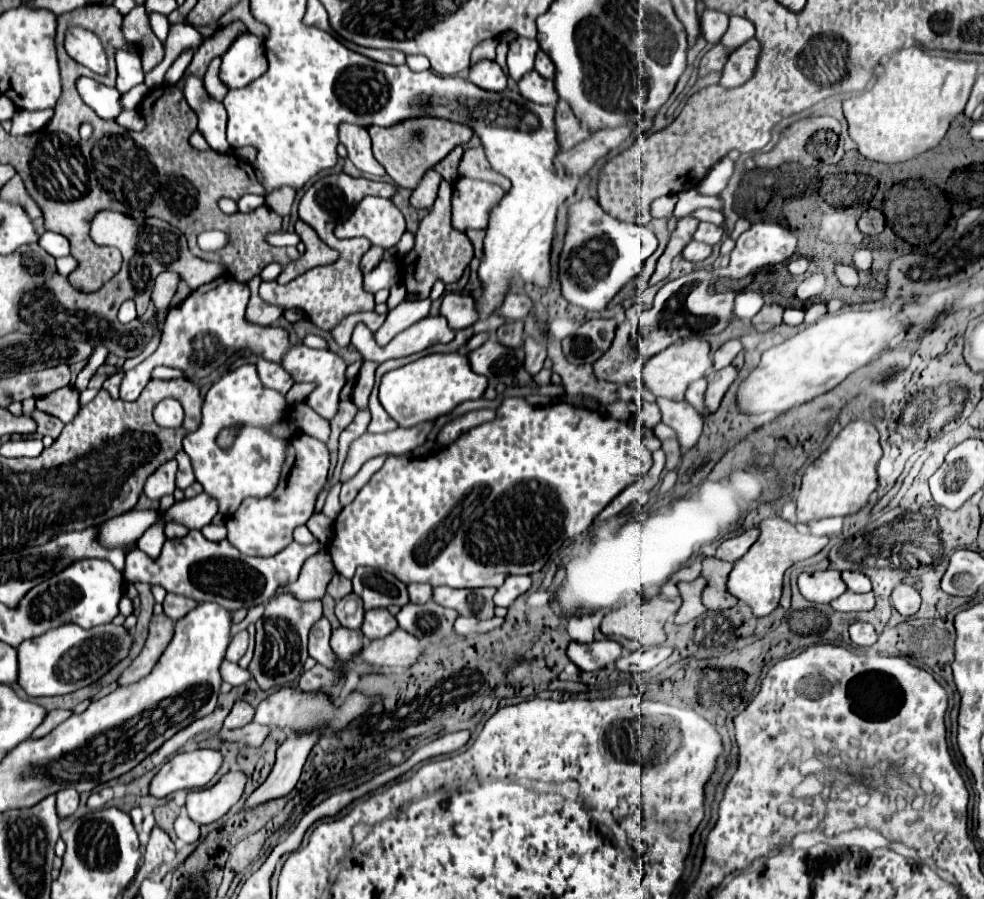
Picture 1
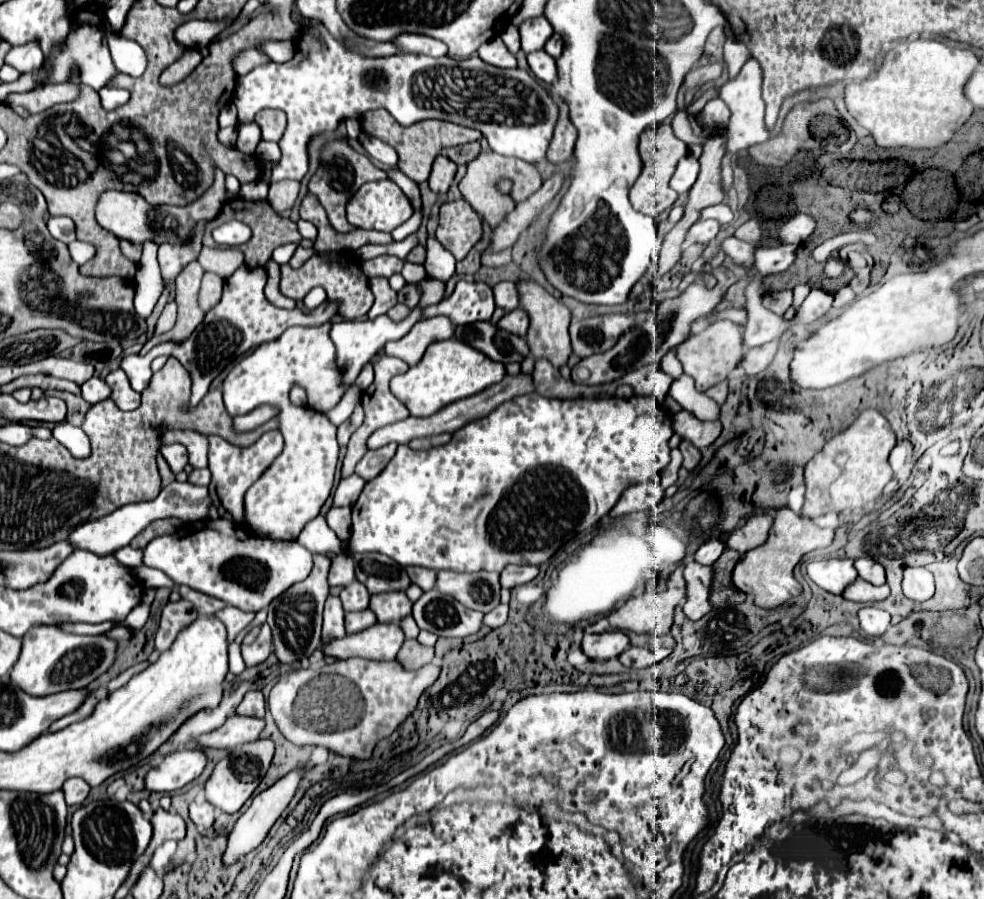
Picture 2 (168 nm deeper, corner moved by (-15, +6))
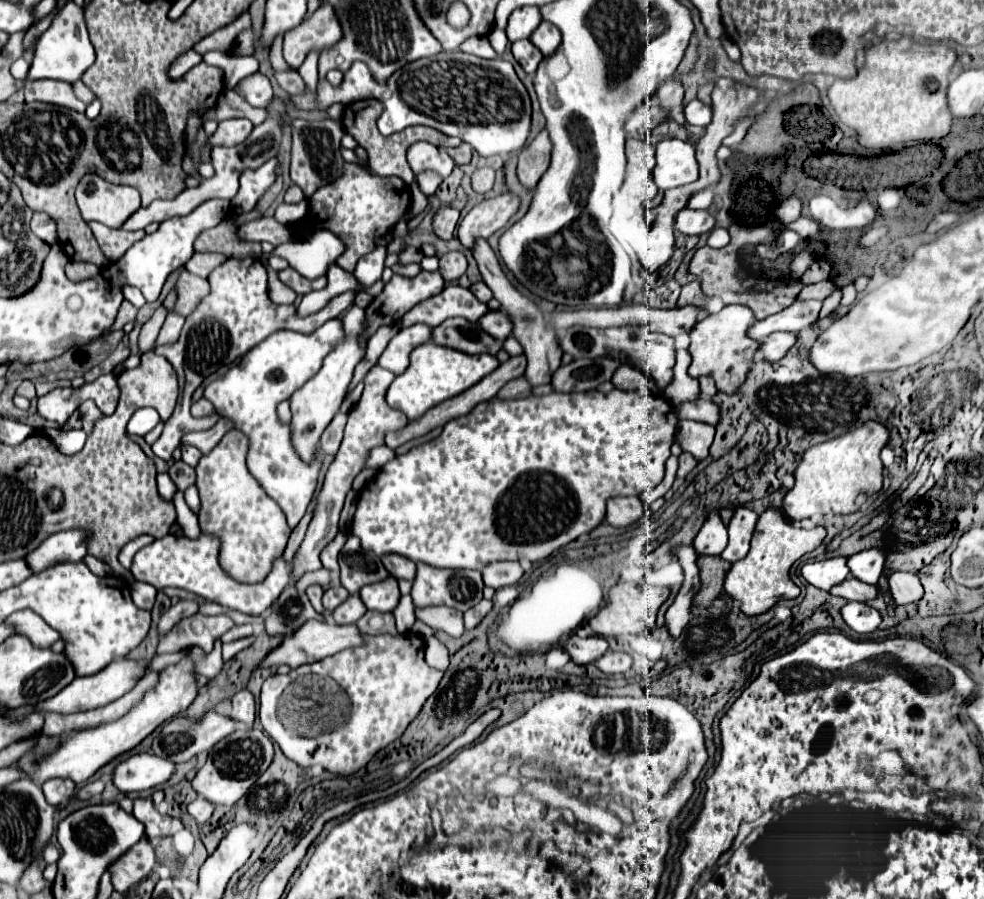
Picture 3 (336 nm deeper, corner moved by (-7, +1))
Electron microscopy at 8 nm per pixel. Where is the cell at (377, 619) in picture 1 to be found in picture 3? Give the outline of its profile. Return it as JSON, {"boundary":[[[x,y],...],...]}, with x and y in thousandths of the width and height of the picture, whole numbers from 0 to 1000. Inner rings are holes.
{"boundary":[[[391,644],[389,648],[379,648],[369,653],[367,669],[373,677],[385,680],[385,682],[399,682],[399,677],[405,673],[405,653],[401,644]]]}

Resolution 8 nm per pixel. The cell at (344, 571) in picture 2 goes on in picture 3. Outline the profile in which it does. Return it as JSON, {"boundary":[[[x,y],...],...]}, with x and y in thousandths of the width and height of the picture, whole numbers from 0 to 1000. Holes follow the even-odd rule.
{"boundary":[[[328,631],[328,633],[324,633],[324,635],[310,637],[310,640],[304,644],[302,653],[304,653],[304,657],[310,657],[314,651],[326,651],[326,653],[332,653],[334,648],[336,648],[336,635]]]}

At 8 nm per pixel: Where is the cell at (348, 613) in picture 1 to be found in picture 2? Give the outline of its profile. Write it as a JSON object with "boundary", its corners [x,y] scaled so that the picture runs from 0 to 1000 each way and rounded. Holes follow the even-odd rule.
{"boundary":[[[357,647],[355,652],[351,652],[347,656],[345,665],[347,665],[351,681],[363,681],[363,679],[371,679],[375,674],[373,654],[367,647]]]}

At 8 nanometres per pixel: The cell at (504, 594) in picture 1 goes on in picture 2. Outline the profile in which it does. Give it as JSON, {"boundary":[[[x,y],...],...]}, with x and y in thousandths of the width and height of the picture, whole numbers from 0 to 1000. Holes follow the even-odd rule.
{"boundary":[[[519,627],[515,630],[511,636],[509,636],[509,652],[511,654],[523,654],[527,650],[536,650],[540,647],[544,641],[548,638],[548,632],[544,630],[525,630],[525,627]]]}

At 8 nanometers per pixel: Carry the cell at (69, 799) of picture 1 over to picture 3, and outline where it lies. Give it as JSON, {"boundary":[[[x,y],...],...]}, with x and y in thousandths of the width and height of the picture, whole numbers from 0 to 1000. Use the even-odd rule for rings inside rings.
{"boundary":[[[50,867],[48,871],[44,871],[44,882],[52,895],[60,898],[62,893],[72,889],[72,884],[76,882],[76,875],[78,873],[72,871],[70,867]]]}

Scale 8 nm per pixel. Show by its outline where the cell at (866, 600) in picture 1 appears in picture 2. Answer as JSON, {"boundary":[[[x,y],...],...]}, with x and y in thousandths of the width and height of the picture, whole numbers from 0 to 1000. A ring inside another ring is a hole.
{"boundary":[[[871,643],[869,647],[865,647],[865,652],[861,652],[861,656],[857,656],[857,665],[867,667],[867,670],[893,670],[899,667],[903,663],[903,652],[887,652],[881,645]]]}

